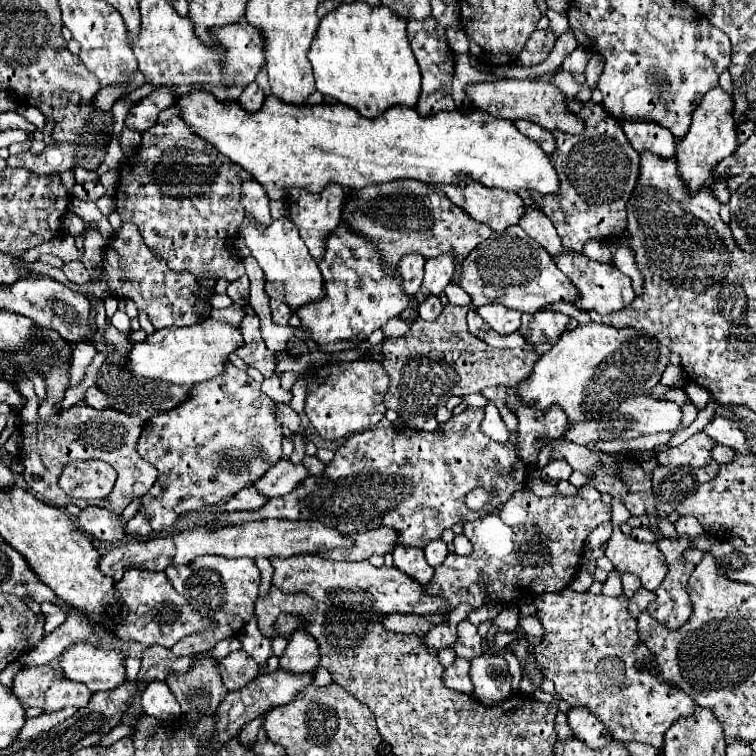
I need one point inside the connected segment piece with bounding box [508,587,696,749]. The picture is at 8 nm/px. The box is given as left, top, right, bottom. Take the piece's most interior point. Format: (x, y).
(591, 651)

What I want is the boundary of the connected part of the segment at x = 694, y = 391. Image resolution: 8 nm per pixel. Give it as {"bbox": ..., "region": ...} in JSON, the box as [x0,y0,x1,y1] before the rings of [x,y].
{"bbox":[684,383,710,411],"region":[[[688,383],[688,385],[684,387],[684,391],[686,391],[686,395],[692,399],[692,403],[694,403],[700,411],[710,403],[710,393],[708,393],[704,387],[696,385],[696,383]]]}

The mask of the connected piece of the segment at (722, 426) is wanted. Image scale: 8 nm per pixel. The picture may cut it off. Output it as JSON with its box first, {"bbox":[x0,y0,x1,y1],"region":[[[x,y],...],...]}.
{"bbox":[704,415,750,453],"region":[[[714,415],[712,421],[706,425],[704,429],[706,435],[710,435],[714,441],[718,441],[720,445],[726,445],[726,447],[732,447],[734,451],[738,453],[750,453],[750,447],[746,443],[746,435],[738,429],[738,425],[730,419],[724,419],[724,417],[718,417]]]}

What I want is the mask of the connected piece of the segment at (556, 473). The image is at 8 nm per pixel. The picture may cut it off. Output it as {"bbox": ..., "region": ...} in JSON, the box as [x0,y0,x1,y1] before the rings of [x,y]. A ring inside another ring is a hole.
{"bbox":[540,459,572,481],"region":[[[558,459],[558,461],[550,461],[540,473],[542,473],[542,479],[546,481],[562,481],[562,479],[568,479],[572,475],[572,467],[564,461],[564,459]]]}

